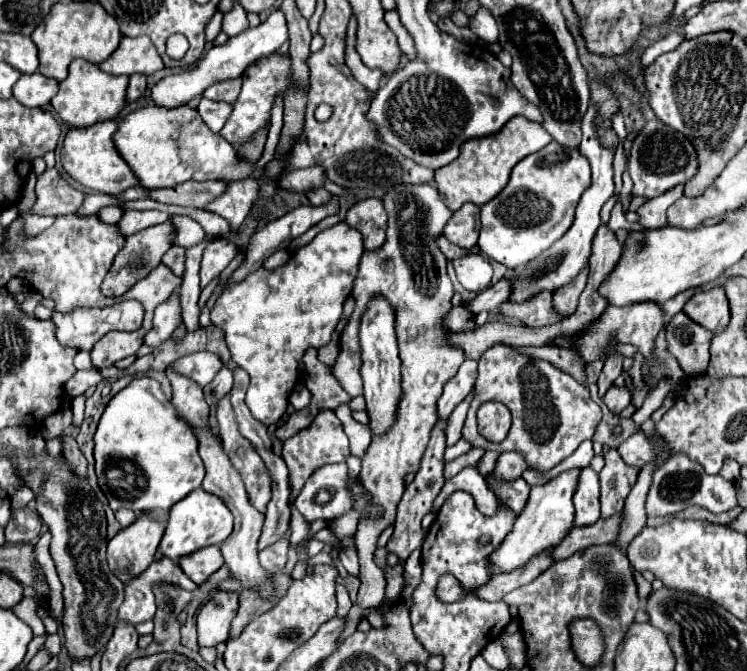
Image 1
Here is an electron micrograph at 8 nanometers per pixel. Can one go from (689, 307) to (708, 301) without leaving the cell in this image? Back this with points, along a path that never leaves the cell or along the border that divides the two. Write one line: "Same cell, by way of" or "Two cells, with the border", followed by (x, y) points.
Same cell, by way of (694, 312)

